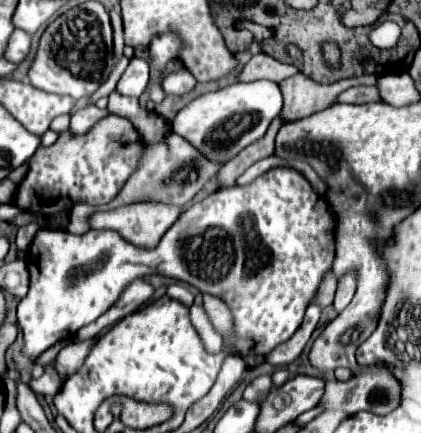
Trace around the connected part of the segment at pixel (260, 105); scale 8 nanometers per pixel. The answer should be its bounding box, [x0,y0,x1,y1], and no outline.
[171,81,283,163]

